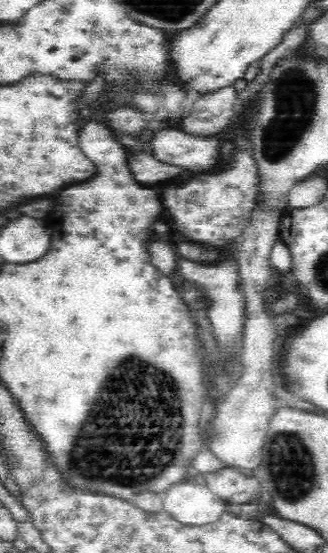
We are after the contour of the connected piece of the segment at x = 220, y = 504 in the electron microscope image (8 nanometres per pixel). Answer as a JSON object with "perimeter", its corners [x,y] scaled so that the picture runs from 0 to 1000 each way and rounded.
{"perimeter":[[[573,866],[524,877],[491,895],[500,926],[576,955],[607,955],[668,942],[692,928],[698,911],[655,895],[631,877],[610,879]]]}

